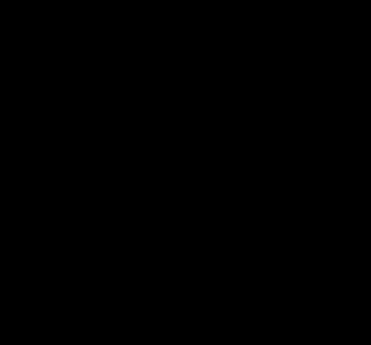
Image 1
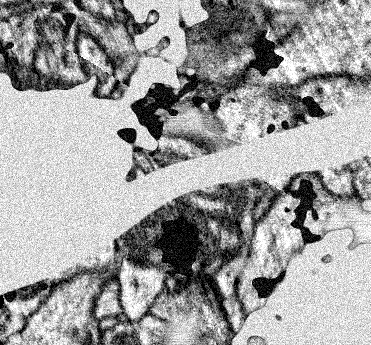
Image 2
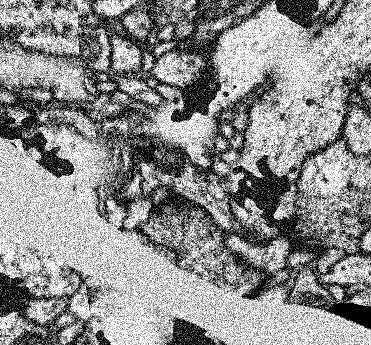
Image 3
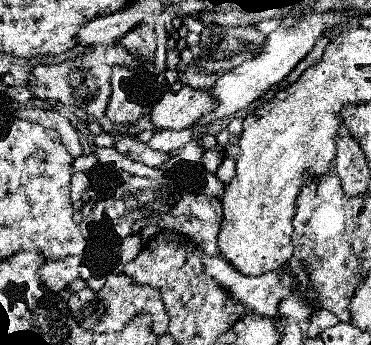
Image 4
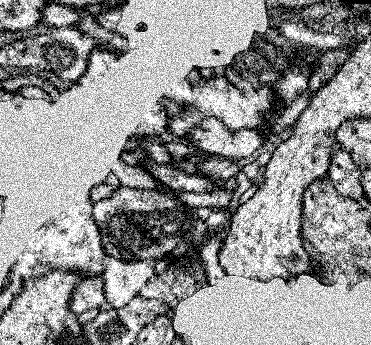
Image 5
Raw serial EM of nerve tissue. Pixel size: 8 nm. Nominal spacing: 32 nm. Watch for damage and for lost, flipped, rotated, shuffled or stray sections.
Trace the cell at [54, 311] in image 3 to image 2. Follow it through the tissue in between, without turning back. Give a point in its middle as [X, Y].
[110, 304]

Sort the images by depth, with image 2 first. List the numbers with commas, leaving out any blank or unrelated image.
2, 5, 4, 3

